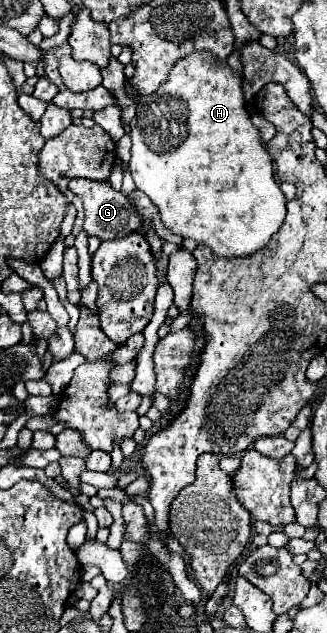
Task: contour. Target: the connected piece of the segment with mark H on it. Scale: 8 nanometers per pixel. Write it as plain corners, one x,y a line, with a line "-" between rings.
193,53
185,59
179,59
175,63
175,67
169,73
167,83
155,93
155,95
145,95
139,97
137,101
137,115
133,117
133,121
129,123
129,131
131,131
131,161
129,161
129,169
133,175
133,181
137,185
137,189
141,189
157,207
159,207
159,215
163,225
173,231
175,235
181,235
183,239
193,239
199,245
205,245
213,251
213,255
217,257
227,257
227,259
235,259
235,257
249,257
257,251
267,249
271,237
279,231
279,227
285,221
285,195
279,187
279,183
275,181
273,175
273,161
259,137
259,131
253,127
253,123
249,121
249,115
245,111
245,99
243,99
243,89
241,89
241,77
235,75
227,63
213,59
213,55
209,53

